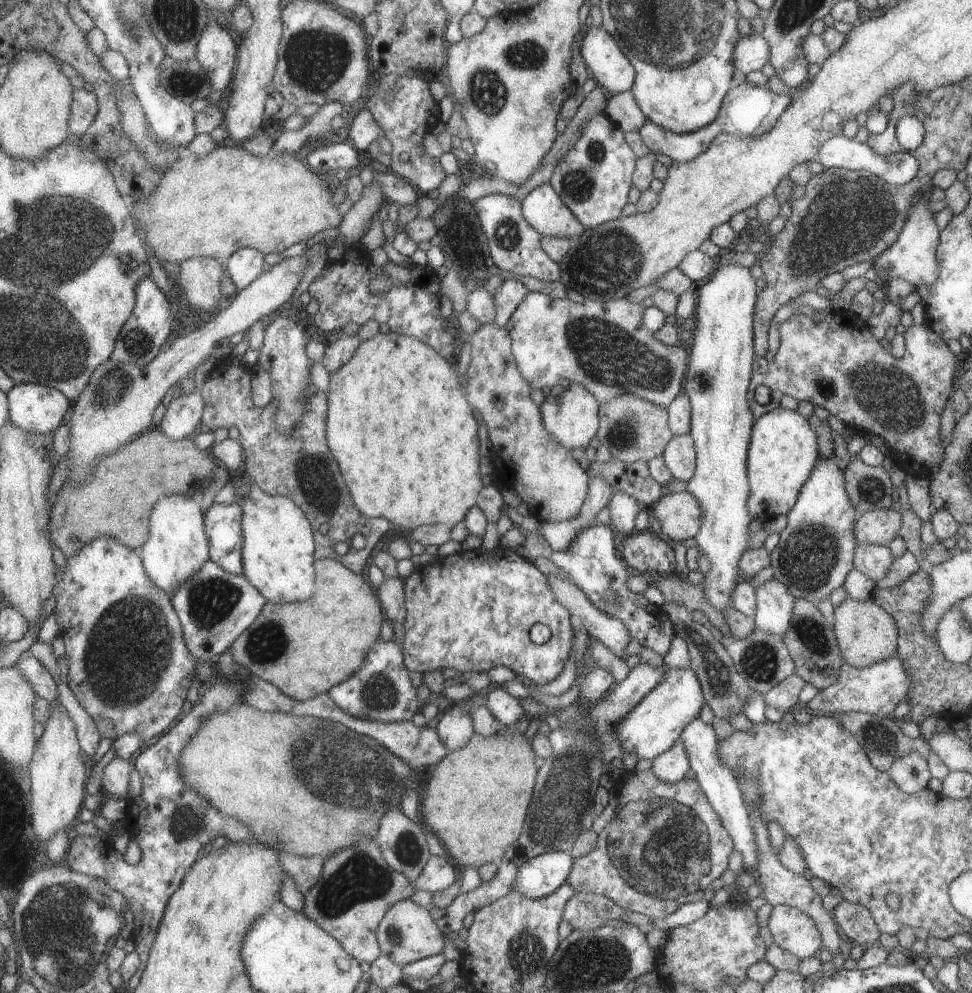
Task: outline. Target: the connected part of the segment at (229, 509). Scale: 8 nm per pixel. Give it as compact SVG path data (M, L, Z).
M211 503L204 511L204 531L208 537L208 558L227 572L242 575L242 530L239 528L242 510L237 503Z

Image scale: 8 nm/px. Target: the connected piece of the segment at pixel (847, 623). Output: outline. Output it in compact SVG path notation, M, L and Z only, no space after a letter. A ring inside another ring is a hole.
M845 597L838 606L834 607L833 612L832 627L843 662L852 667L868 667L896 654L898 628L894 620L871 598L855 601Z

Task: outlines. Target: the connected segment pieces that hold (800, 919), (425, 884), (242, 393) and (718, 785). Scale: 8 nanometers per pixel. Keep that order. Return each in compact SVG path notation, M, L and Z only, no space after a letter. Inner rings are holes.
M789 905L771 907L767 928L772 942L791 952L796 959L816 956L822 950L822 940L813 919Z
M430 855L424 864L421 874L413 881L418 890L427 890L431 893L447 888L458 879L459 869L445 857Z
M226 349L227 356L217 358L216 365L211 372L208 372L203 379L202 400L204 401L204 410L202 412L201 422L205 428L210 431L217 429L228 429L232 426L237 428L239 433L240 447L244 458L243 468L247 476L244 481L253 481L265 494L281 495L289 497L300 508L307 517L312 533L314 534L314 551L315 559L333 559L340 562L345 568L348 568L353 574L360 575L363 572L363 566L367 562L369 552L373 550L375 542L391 530L391 523L383 517L366 517L363 516L354 504L348 491L343 475L339 470L337 461L333 458L325 440L325 415L326 415L326 396L323 391L317 389L315 385L309 383L304 392L304 407L302 413L296 418L296 423L288 433L282 433L274 425L274 416L278 411L278 402L272 399L264 407L256 407L252 403L250 395L250 366L245 365L241 360L233 362L230 351ZM355 532L359 532L365 537L366 543L360 550L350 547L350 537ZM337 541L344 541L350 547L349 554L337 555L333 547Z
M697 716L692 718L681 731L681 744L684 746L690 769L697 778L699 787L707 797L709 804L713 807L715 814L719 817L721 824L732 840L732 848L739 852L742 858L742 866L746 872L756 875L756 868L759 862L759 851L755 846L754 832L749 822L748 810L742 799L742 794L736 778L730 770L723 765L716 755L715 732L710 724L705 724Z

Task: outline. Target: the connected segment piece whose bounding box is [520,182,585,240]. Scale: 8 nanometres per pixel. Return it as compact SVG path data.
M548 182L531 190L521 200L520 205L525 222L541 237L561 237L571 240L585 230Z

